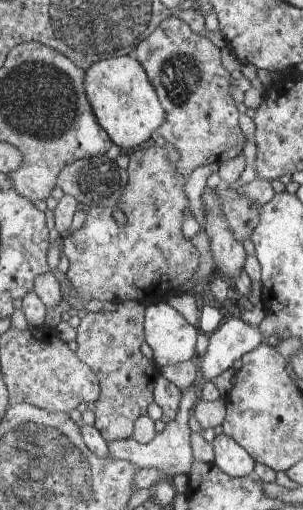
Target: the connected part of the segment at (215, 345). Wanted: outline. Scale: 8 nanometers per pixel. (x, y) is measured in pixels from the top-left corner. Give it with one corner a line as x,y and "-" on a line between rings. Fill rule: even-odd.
227,318
209,337
206,353
198,359
202,376
206,381
213,382
215,377
231,369
239,359
259,345
269,343
269,346
275,347
280,341
277,335
265,339
264,333
241,318

